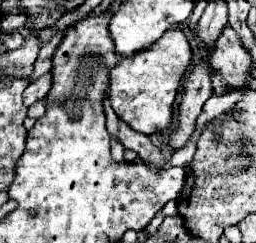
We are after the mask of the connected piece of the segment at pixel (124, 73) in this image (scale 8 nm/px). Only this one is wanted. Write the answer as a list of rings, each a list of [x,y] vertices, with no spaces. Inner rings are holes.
[[[166,30],[160,40],[150,48],[136,52],[134,56],[120,58],[110,70],[108,98],[120,120],[130,124],[134,130],[152,136],[166,130],[172,122],[172,102],[178,92],[178,84],[190,64],[190,48],[182,30]]]

